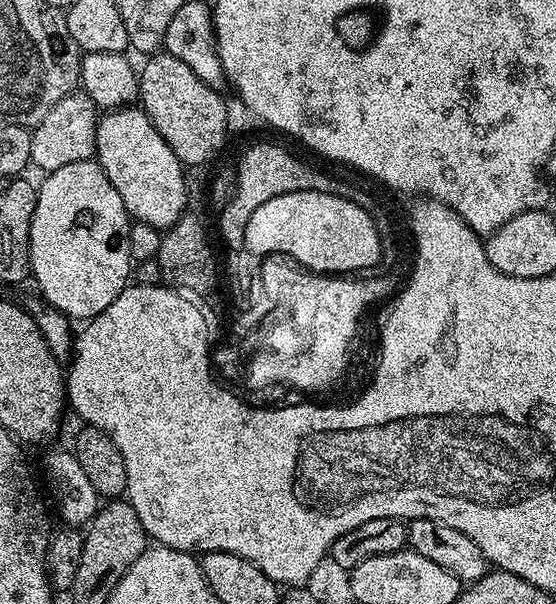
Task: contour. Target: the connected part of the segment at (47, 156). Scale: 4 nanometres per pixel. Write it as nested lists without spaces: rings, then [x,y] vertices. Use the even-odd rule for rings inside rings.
[[[67,94],[62,100],[58,100],[58,104],[54,104],[54,108],[50,108],[50,112],[46,112],[44,119],[31,131],[31,165],[44,170],[43,172],[51,172],[58,168],[66,168],[66,164],[89,161],[96,152],[97,121],[98,108],[88,94]]]

